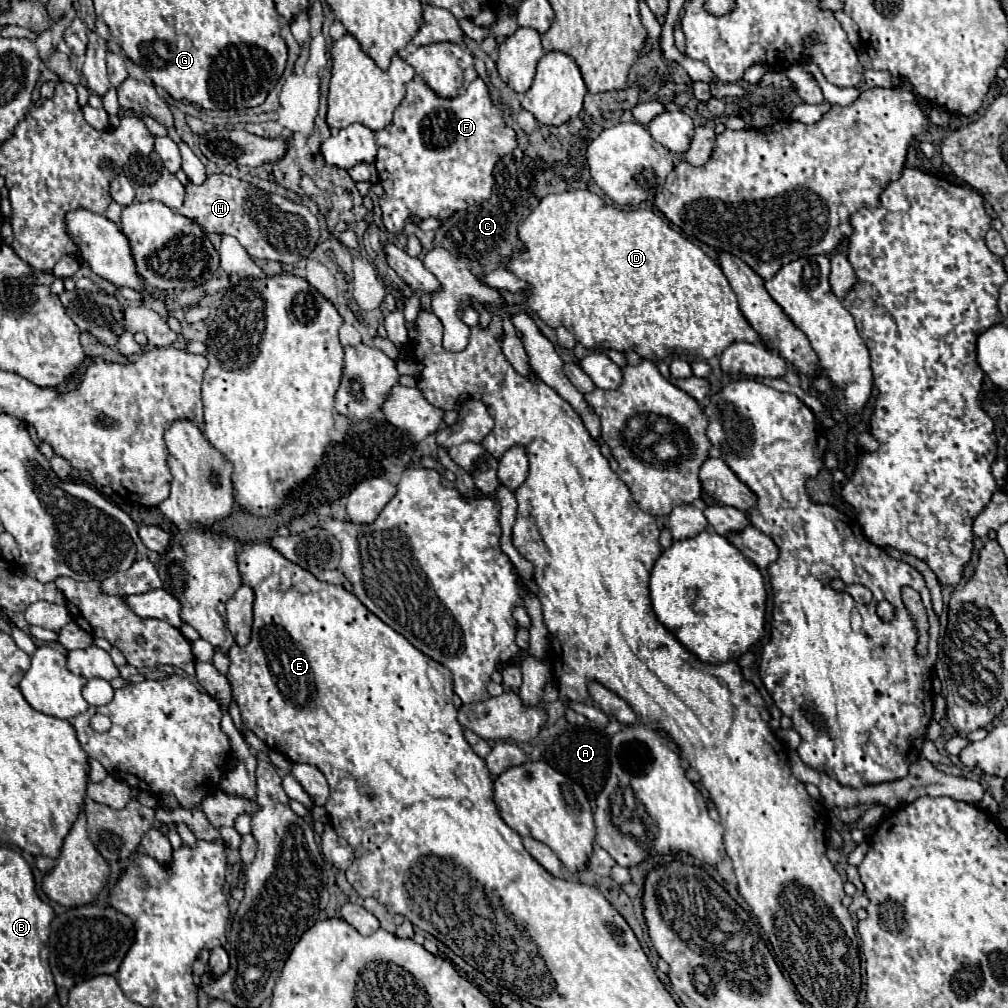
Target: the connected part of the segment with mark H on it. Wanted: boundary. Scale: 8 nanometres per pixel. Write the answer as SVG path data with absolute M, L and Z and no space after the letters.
M211 174L205 184L187 184L187 196L179 210L195 220L205 232L235 236L253 258L275 260L281 264L297 264L305 260L317 246L319 222L307 206L295 204L277 194L267 194L241 178L227 174Z

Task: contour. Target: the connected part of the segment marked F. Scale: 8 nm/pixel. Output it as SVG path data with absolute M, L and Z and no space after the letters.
M415 76L409 86L403 102L393 112L393 122L385 130L375 132L377 138L377 172L379 182L385 188L385 194L379 198L383 212L383 226L391 234L399 234L405 228L405 220L413 214L419 218L449 218L455 212L467 210L473 204L481 204L491 196L493 188L493 168L495 164L511 154L517 146L515 130L505 122L503 112L493 104L491 92L481 78L469 84L463 96L445 100L439 98L419 76Z

